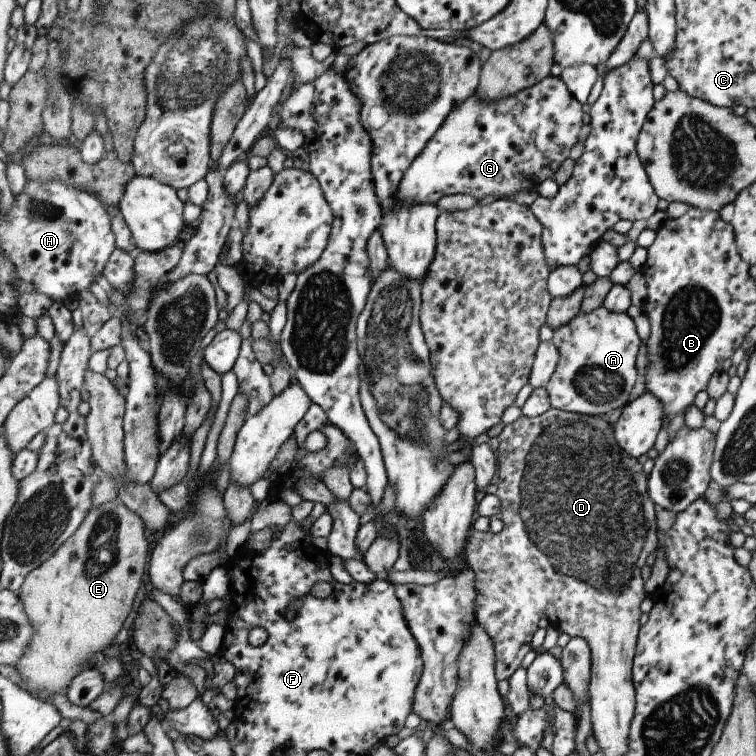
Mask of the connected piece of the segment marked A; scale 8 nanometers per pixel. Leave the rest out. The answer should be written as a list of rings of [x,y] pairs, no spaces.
[[[605,305],[594,311],[581,311],[565,326],[554,331],[551,339],[560,350],[560,361],[546,386],[553,407],[581,413],[607,416],[630,403],[629,396],[637,384],[637,356],[641,338],[635,320],[627,312],[610,311]]]

